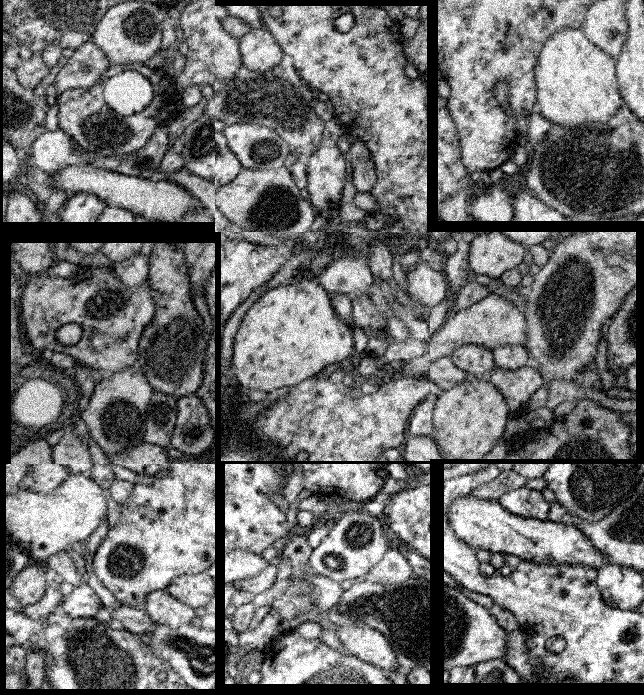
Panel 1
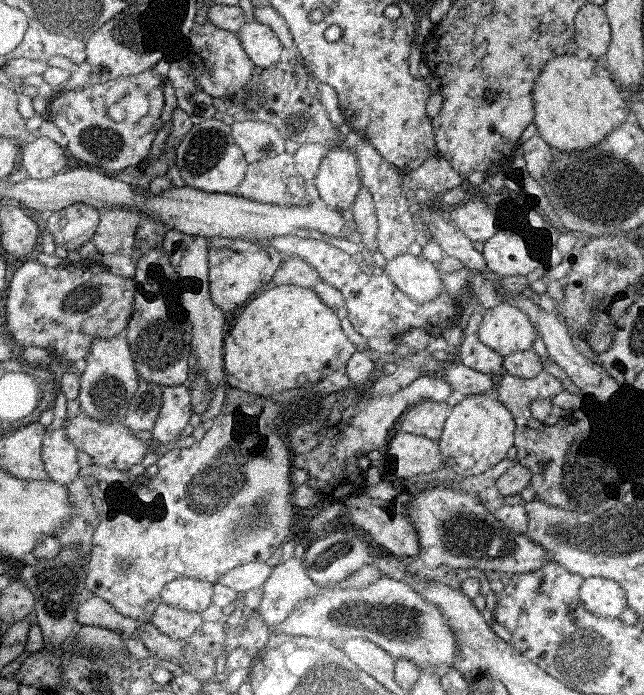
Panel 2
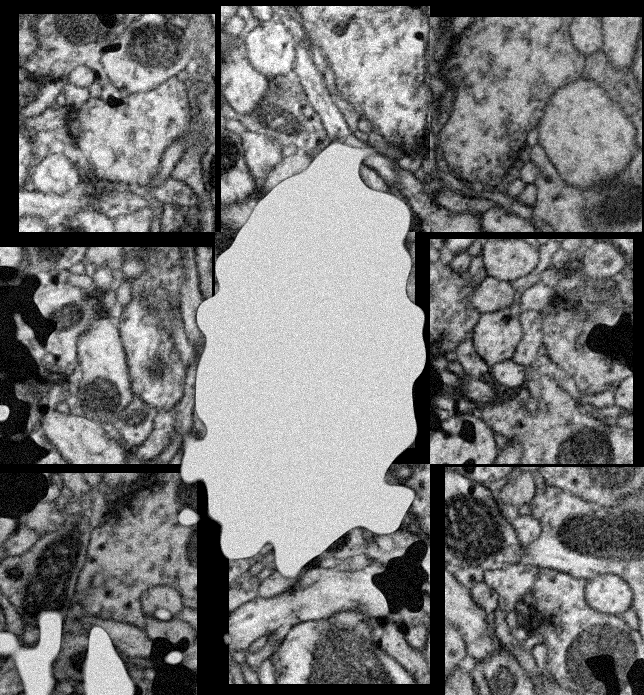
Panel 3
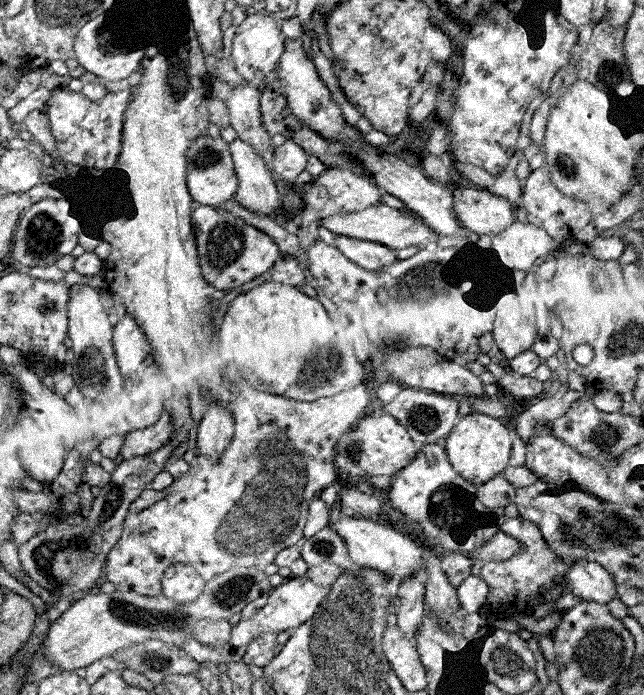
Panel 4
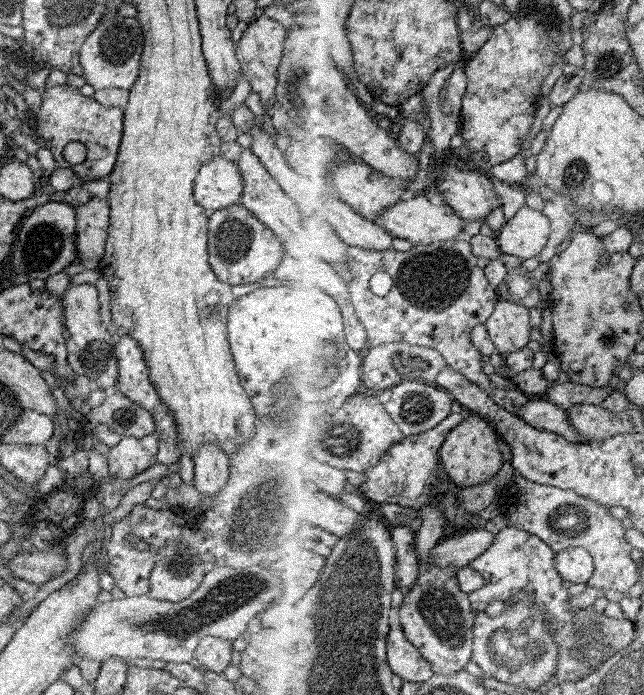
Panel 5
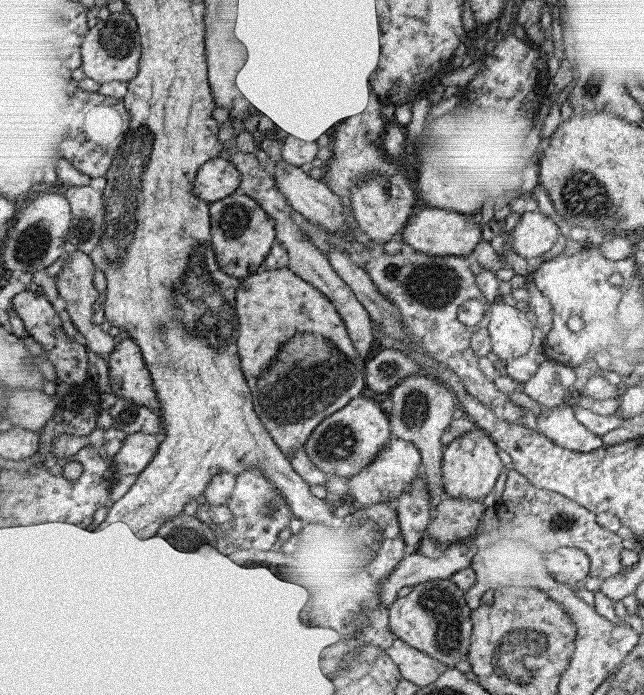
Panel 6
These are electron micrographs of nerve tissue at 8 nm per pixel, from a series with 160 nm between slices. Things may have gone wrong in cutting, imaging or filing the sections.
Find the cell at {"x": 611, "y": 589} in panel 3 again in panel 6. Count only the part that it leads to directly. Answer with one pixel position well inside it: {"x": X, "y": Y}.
{"x": 569, "y": 565}

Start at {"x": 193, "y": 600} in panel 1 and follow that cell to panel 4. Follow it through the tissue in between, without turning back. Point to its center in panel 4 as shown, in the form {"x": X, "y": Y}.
{"x": 182, "y": 584}

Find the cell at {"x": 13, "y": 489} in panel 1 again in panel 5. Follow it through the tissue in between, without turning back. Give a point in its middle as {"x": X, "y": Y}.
{"x": 32, "y": 428}

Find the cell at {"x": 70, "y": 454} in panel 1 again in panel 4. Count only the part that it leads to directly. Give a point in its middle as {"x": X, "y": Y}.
{"x": 44, "y": 463}

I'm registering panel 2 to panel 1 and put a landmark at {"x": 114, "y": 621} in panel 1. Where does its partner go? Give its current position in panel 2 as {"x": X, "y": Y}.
{"x": 109, "y": 628}

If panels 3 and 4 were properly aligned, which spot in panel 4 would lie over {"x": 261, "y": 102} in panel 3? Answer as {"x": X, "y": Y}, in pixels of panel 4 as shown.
{"x": 248, "y": 99}

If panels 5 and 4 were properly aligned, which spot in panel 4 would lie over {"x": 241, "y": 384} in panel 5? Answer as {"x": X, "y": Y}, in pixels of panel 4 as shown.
{"x": 248, "y": 372}

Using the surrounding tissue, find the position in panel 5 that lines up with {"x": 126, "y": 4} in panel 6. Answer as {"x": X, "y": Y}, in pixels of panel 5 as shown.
{"x": 125, "y": 11}

